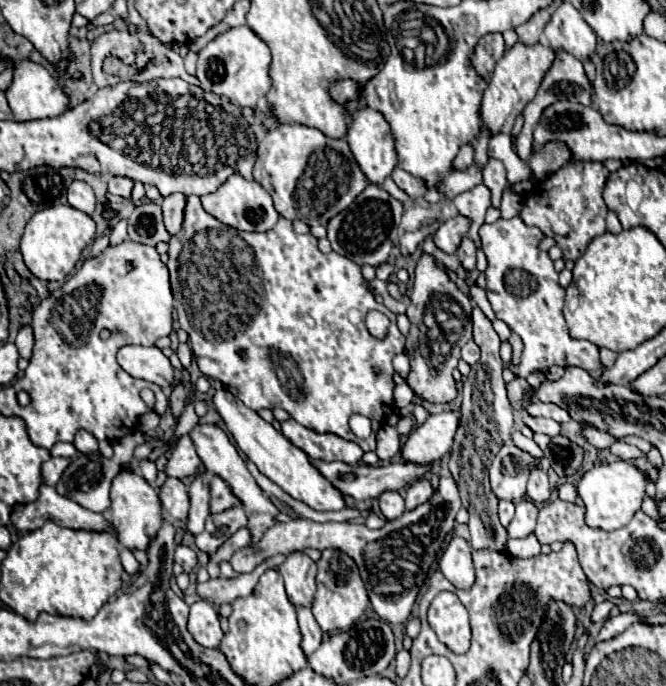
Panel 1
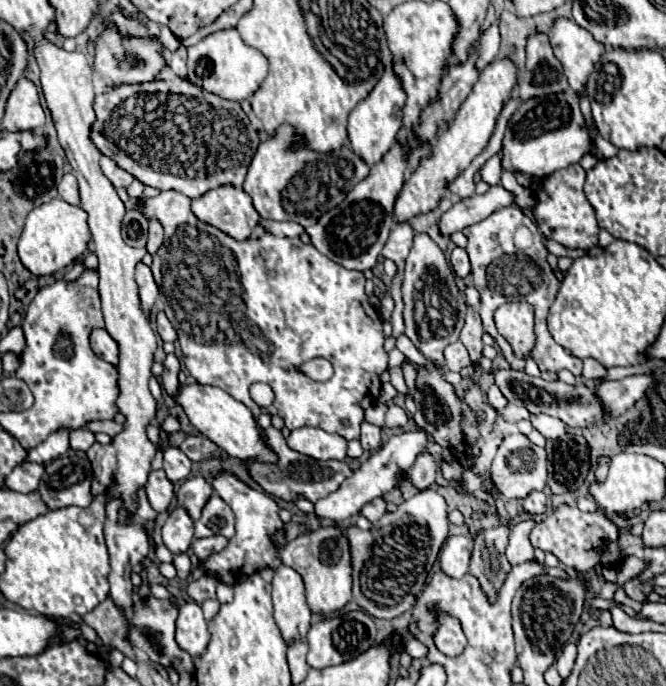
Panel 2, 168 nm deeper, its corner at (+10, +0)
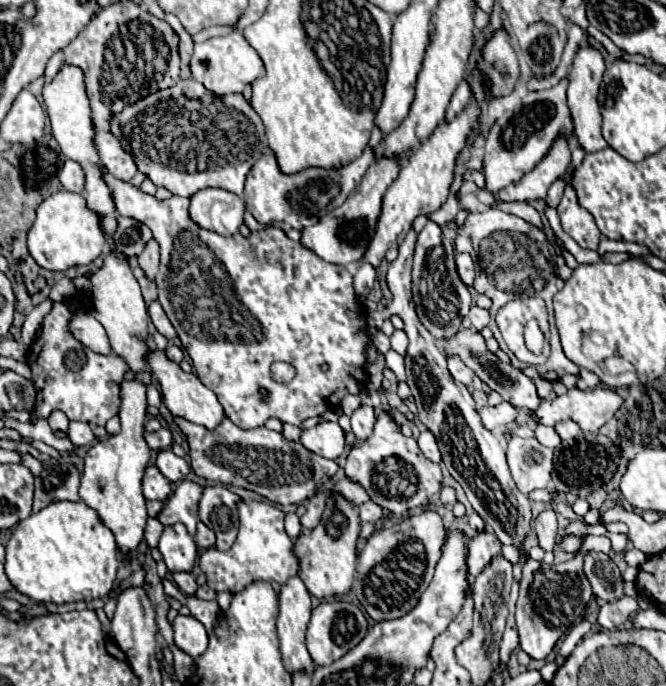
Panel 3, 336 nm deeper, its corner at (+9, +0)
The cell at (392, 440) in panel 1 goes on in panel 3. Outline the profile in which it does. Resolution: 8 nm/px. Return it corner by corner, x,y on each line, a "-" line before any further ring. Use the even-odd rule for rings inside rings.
360,405
354,413
352,413
352,431
358,439
366,439
370,437
372,433
372,427
374,427
374,421
376,421
376,415
374,415
374,409
368,407
368,405

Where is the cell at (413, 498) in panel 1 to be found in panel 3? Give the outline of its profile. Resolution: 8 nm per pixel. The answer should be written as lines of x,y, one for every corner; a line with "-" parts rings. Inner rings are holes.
424,429
424,431
420,433
420,437
418,437
418,447
420,447
420,451
422,451
430,461
440,463
440,451
438,451
436,439
434,439
434,435
432,435
428,429

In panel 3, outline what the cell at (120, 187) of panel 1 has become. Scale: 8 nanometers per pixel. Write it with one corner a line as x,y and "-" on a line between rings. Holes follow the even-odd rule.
118,1
102,7
90,23
78,33
78,37
64,47
62,65
76,65
84,71
86,95
92,107
94,121
94,145
98,149
102,165
114,177
130,181
138,167
134,157
126,153
120,141
110,133
110,117
122,111
126,105
140,101
156,93
158,89
168,89
176,85
180,75
180,55
178,55
178,35
164,21
144,11
134,1

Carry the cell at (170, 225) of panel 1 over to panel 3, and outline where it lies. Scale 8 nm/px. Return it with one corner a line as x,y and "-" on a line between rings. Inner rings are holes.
152,239
152,241
148,241
146,249
138,255
138,265
146,273
146,277
150,281
154,281
154,277
158,273
158,263
160,263
160,259
158,259
158,243

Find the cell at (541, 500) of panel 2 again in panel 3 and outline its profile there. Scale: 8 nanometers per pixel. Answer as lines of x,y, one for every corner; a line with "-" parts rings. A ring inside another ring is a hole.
548,509
548,511
540,513
540,517
536,519
536,535
538,535
538,543
544,551
554,551
556,549
558,525
556,525
554,509

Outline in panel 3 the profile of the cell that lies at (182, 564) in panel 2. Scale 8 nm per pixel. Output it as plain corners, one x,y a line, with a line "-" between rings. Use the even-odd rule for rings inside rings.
174,573
172,577
174,577
174,581
176,581
176,585
180,587
182,593
186,593
186,595
194,595
196,593
198,585
196,585
196,579
190,573

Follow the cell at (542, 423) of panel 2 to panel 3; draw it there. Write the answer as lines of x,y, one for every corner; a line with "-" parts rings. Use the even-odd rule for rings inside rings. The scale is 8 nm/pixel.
562,421
562,423
558,423
556,431
558,431
558,435
562,439
574,439
574,437
580,435
580,427
574,421

